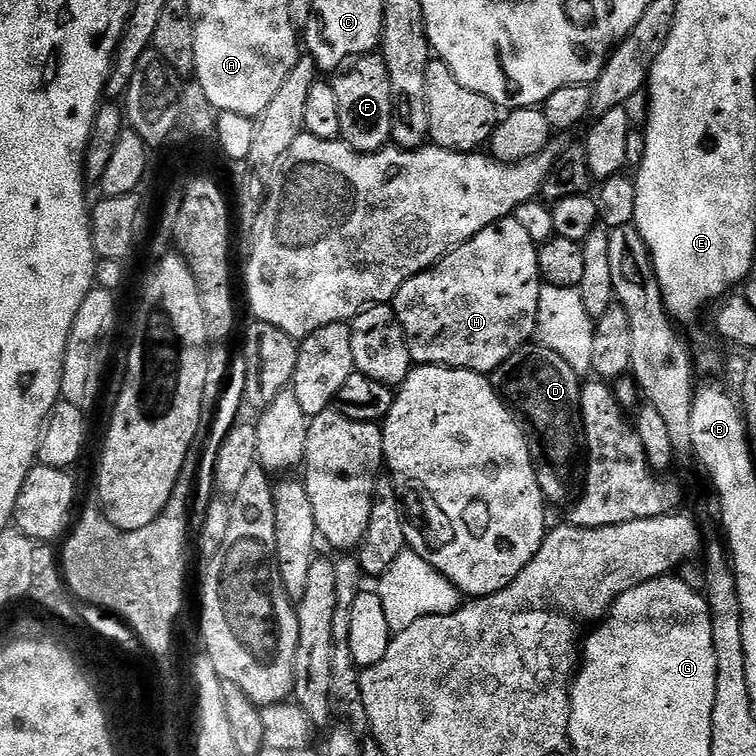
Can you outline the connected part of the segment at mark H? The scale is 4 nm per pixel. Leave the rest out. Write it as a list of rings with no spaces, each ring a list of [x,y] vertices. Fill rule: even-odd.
[[[515,216],[499,220],[496,224],[491,224],[486,230],[474,234],[464,244],[457,244],[448,255],[436,261],[432,267],[424,272],[414,274],[401,286],[398,297],[398,315],[411,343],[424,351],[423,359],[428,362],[451,362],[456,366],[471,366],[477,370],[489,370],[488,368],[499,369],[506,361],[517,352],[522,345],[529,343],[533,339],[532,335],[537,335],[540,322],[540,289],[542,287],[542,273],[540,270],[539,245],[532,238],[530,232],[526,230],[524,224]]]

